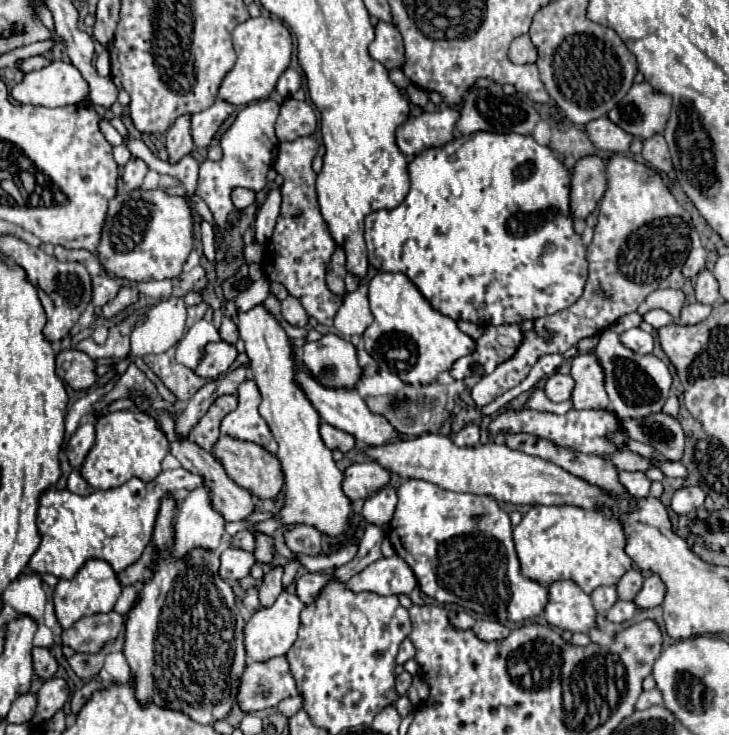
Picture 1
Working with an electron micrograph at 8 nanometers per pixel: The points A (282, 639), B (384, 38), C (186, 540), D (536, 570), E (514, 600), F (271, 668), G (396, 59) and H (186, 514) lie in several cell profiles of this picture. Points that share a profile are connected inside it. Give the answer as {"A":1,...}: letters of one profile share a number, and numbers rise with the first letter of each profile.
{"A":1,"B":2,"C":3,"D":4,"E":5,"F":6,"G":2,"H":3}

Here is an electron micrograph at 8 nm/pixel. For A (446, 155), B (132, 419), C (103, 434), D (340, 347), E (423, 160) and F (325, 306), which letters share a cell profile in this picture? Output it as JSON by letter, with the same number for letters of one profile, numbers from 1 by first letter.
{"A":1,"B":2,"C":2,"D":3,"E":1,"F":4}

